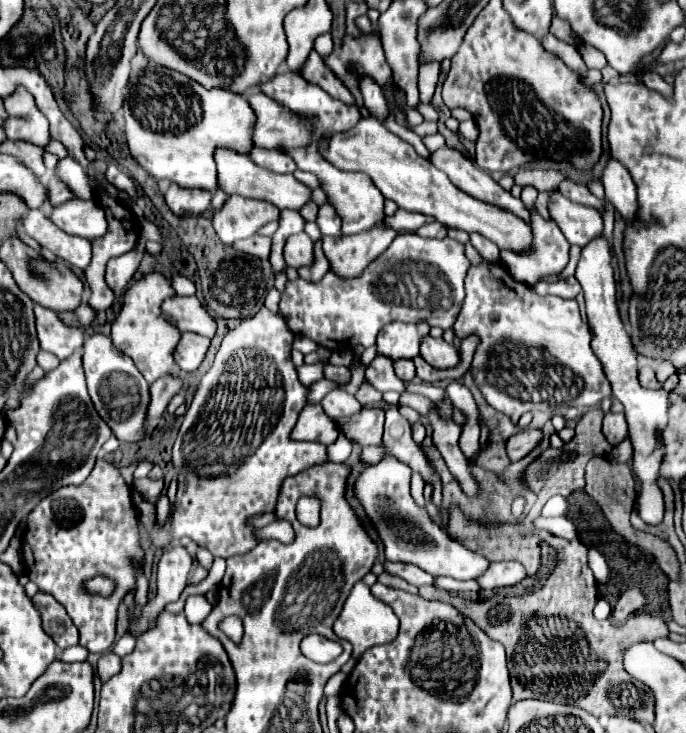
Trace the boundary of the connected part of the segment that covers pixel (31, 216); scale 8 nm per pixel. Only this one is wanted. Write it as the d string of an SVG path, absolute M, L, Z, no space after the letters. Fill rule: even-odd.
M30 210L24 218L26 232L44 248L52 250L58 258L68 260L76 268L86 268L92 260L92 244L86 238L66 234L56 228L42 210Z

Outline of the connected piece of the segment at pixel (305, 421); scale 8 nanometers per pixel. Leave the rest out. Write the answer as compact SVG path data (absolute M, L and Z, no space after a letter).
M306 406L300 412L296 428L292 430L294 440L316 440L322 444L332 444L338 438L336 424L324 414L322 406Z

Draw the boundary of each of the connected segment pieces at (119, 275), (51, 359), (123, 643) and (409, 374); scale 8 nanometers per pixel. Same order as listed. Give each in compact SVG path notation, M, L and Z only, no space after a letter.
M140 238L140 240L136 242L134 252L126 252L124 256L112 258L112 260L108 262L106 282L110 284L110 288L112 288L114 294L116 294L116 300L114 300L114 304L112 304L112 312L114 312L114 314L120 312L120 306L122 306L122 304L120 304L120 294L122 294L122 290L126 288L126 284L132 280L134 272L138 270L138 264L140 264L144 252L146 252L146 242L144 242L144 238Z
M40 352L40 354L38 354L38 366L44 368L46 372L48 372L48 370L54 370L58 364L60 364L60 360L58 360L56 356L52 356L50 352Z
M126 630L126 634L116 642L114 652L116 652L118 656L126 656L126 654L130 654L130 652L134 650L134 644L136 644L136 636L132 636L130 630Z
M396 360L394 370L396 370L396 376L402 378L404 382L412 382L416 378L416 368L412 360Z

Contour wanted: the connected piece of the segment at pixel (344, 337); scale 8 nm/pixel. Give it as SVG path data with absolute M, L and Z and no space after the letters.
M400 234L400 236L396 236L396 240L364 270L364 274L358 278L358 284L340 284L340 278L334 274L334 272L328 272L320 282L306 282L306 280L302 280L302 278L298 278L296 282L288 282L286 284L286 290L284 290L284 294L282 294L282 300L280 300L280 314L284 316L284 318L288 318L288 328L294 332L294 334L304 334L304 336L308 336L308 338L312 338L316 344L320 344L320 346L324 346L324 348L328 348L328 350L350 350L350 348L354 348L354 346L358 346L358 344L362 344L362 346L374 346L374 342L376 342L376 334L380 332L380 328L384 326L384 324L390 324L390 322L396 322L396 320L400 320L400 322L428 322L430 326L440 326L442 330L448 330L448 328L452 328L452 324L454 324L454 320L456 320L456 316L458 316L458 312L460 312L460 306L462 306L462 302L464 302L464 296L466 296L466 292L464 292L464 278L466 278L466 272L468 272L468 268L470 268L470 260L464 256L464 244L460 244L460 242L456 242L456 240L452 240L452 238L442 238L442 240L438 240L438 238L422 238L422 236L418 236L418 234Z

